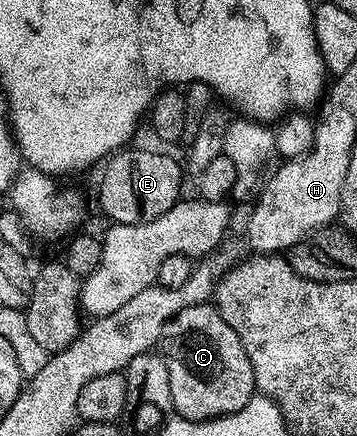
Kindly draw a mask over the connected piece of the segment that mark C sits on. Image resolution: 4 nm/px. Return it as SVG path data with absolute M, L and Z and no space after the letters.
M212 303L187 306L167 321L161 330L159 355L165 360L171 382L172 411L184 420L214 420L216 416L235 414L255 395L251 358L247 358L239 334L223 322Z

